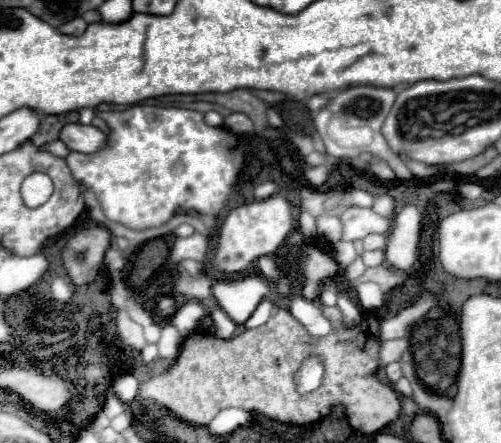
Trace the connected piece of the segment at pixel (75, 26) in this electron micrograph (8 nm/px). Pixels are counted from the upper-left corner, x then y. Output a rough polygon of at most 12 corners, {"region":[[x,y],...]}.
{"region":[[73,18],[59,28],[63,34],[81,36],[87,30],[83,18]]}

